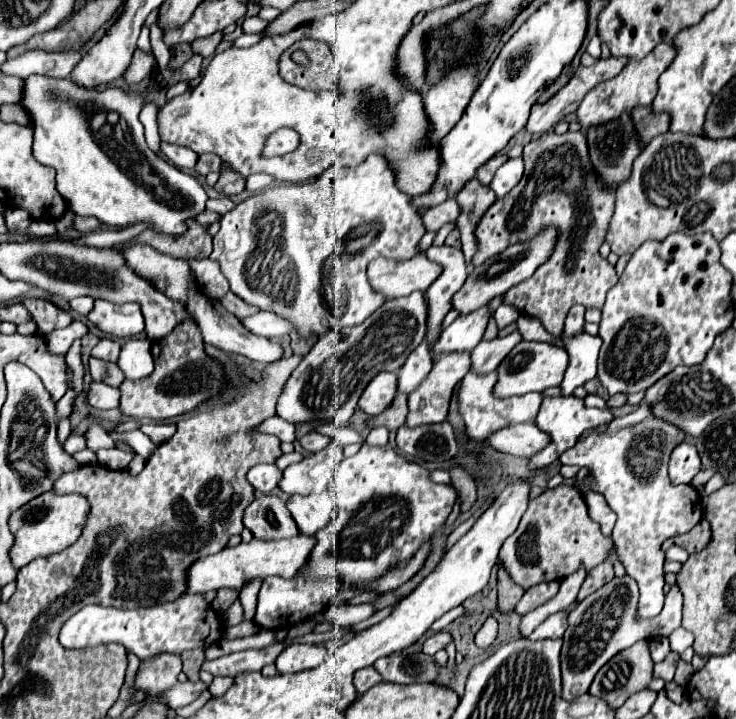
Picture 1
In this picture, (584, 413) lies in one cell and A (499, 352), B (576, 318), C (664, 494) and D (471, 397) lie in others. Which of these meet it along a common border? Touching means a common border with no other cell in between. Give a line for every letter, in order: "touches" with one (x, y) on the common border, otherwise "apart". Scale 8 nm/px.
A: apart
B: apart
C: touches (569, 449)
D: touches (538, 408)

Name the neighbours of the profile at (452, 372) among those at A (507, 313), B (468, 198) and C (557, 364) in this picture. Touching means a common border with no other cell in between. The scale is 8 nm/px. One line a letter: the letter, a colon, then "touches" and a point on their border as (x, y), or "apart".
A: apart
B: apart
C: apart

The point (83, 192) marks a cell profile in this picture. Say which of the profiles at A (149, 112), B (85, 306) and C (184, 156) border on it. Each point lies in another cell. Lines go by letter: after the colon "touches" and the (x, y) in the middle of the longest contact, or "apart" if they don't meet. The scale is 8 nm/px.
A: touches (144, 134)
B: apart
C: touches (172, 163)

